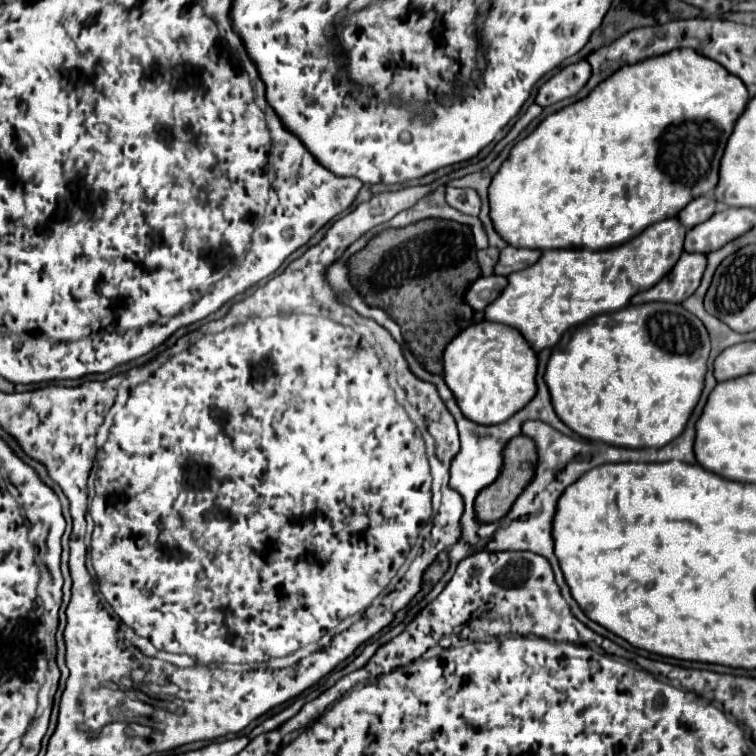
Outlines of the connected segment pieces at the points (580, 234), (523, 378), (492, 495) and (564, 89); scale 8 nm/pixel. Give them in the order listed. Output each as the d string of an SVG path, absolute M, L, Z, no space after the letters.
M688 48L668 52L666 56L656 56L654 60L642 60L642 64L634 64L630 68L620 68L618 72L614 72L614 76L598 84L598 88L594 88L594 92L590 92L586 98L550 114L546 120L540 122L540 126L530 136L526 136L512 148L508 160L502 164L502 168L498 170L498 174L490 184L490 218L494 222L496 232L510 246L532 248L532 250L552 250L552 248L604 250L634 238L650 224L676 216L694 198L714 192L718 184L718 170L726 142L732 134L738 116L744 112L748 100L750 100L748 90L742 84L742 80L738 80L738 76L726 72L722 64L714 64L714 60L706 60L706 56L698 56L698 52L690 52Z
M482 320L464 328L444 350L444 380L462 412L476 424L500 424L536 396L538 354L512 326Z
M516 436L514 440L508 442L508 446L504 448L504 468L498 476L498 480L494 484L490 484L488 488L484 488L478 498L476 498L476 516L482 522L496 522L502 516L506 516L506 512L510 512L514 500L522 494L522 488L526 488L526 484L530 484L530 480L534 478L534 468L538 464L538 452L536 452L536 444L534 440L530 440L530 436Z
M580 60L576 64L562 68L556 76L552 76L546 84L540 86L538 96L536 96L536 104L550 106L550 104L556 104L564 98L574 96L588 82L590 74L592 74L592 68L586 60Z

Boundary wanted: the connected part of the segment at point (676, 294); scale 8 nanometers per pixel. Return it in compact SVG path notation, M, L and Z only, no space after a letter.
M684 252L678 264L652 288L638 292L630 302L644 304L650 300L660 302L684 302L688 296L696 292L700 286L700 278L706 270L706 256L704 254L688 254Z

